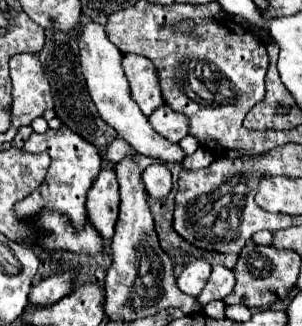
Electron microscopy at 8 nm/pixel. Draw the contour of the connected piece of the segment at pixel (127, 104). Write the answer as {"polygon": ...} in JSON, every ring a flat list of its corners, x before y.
{"polygon":[[95,22,81,26,79,48,81,48,81,70,101,118,111,128,115,128,117,134,125,138,135,150,139,150,139,154,151,156,159,162,181,162,183,150,179,148,179,144,173,144,161,134,157,134,147,122,147,116,143,116,139,106,135,104,135,100,131,100,131,88,121,68,121,52,113,42,109,42,109,38,105,36,105,28]]}

